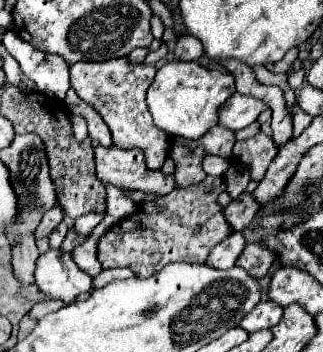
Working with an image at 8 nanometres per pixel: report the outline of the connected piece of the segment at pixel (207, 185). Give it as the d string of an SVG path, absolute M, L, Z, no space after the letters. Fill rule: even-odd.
M206 176L202 184L176 188L168 196L160 196L156 204L160 204L164 212L158 216L136 210L136 214L116 222L98 240L96 256L102 268L130 268L140 278L150 278L172 262L204 262L208 252L230 234L228 224L224 224L222 206L216 204L216 198L224 188L220 178Z

